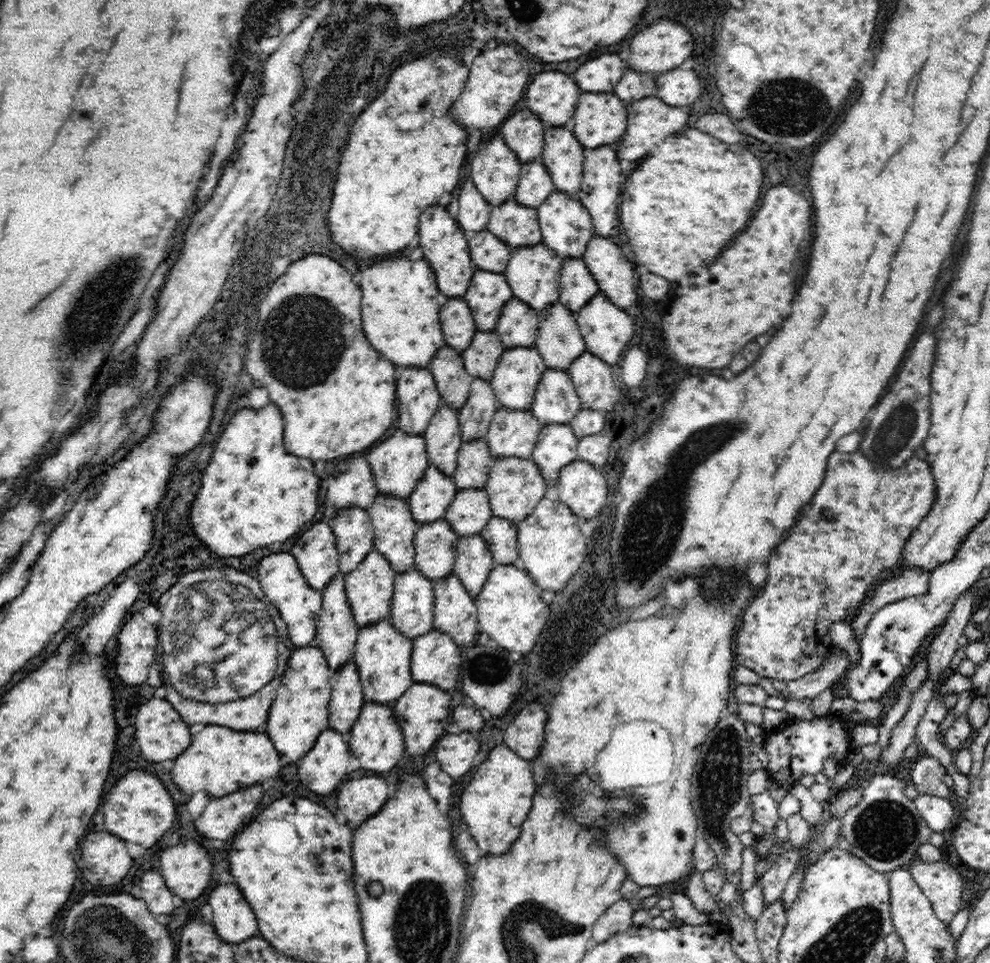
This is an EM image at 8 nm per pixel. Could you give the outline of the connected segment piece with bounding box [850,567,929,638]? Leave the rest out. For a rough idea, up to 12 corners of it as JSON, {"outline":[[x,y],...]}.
{"outline":[[897,570],[864,600],[850,627],[862,638],[883,606],[929,591],[923,570]]}

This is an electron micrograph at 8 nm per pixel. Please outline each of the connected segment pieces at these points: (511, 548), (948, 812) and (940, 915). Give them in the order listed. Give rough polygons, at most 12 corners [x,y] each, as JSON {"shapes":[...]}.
{"shapes":[[[492,515],[481,535],[496,564],[519,562],[517,523]],[[920,794],[913,803],[933,832],[952,827],[947,798]],[[943,861],[908,871],[949,928],[964,906],[964,881]]]}

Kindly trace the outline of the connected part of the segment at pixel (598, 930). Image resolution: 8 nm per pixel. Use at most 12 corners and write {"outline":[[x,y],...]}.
{"outline":[[627,899],[613,903],[596,920],[595,944],[633,928]]}

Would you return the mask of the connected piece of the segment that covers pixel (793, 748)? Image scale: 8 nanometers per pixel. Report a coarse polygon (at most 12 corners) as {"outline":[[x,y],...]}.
{"outline":[[838,716],[768,733],[768,772],[789,790],[856,746]]}

